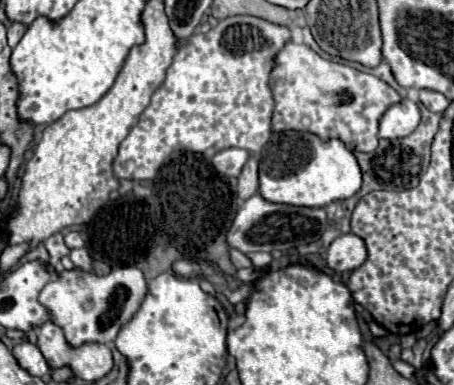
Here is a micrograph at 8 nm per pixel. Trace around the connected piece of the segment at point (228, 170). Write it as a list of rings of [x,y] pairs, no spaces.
[[[226,148],[222,152],[218,152],[212,158],[212,166],[216,168],[218,174],[222,176],[238,176],[244,168],[244,164],[248,162],[250,154],[246,150],[240,148]]]

